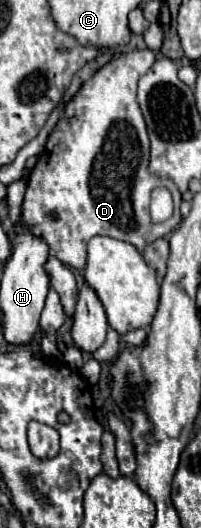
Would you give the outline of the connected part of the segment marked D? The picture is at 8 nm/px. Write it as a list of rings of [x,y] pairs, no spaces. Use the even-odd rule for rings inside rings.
[[[150,49],[114,53],[114,57],[104,67],[100,67],[88,81],[82,83],[80,91],[66,105],[64,117],[50,133],[36,167],[30,171],[28,191],[22,205],[22,219],[28,223],[28,227],[32,227],[32,231],[36,231],[36,235],[44,235],[50,251],[64,265],[84,269],[86,247],[94,235],[106,235],[132,243],[140,253],[144,253],[148,243],[170,235],[180,225],[180,191],[170,179],[158,179],[148,173],[150,143],[146,123],[136,101],[138,79],[154,65],[154,61],[156,55]],[[156,187],[166,187],[174,197],[174,215],[158,225],[150,221],[150,193]]]

